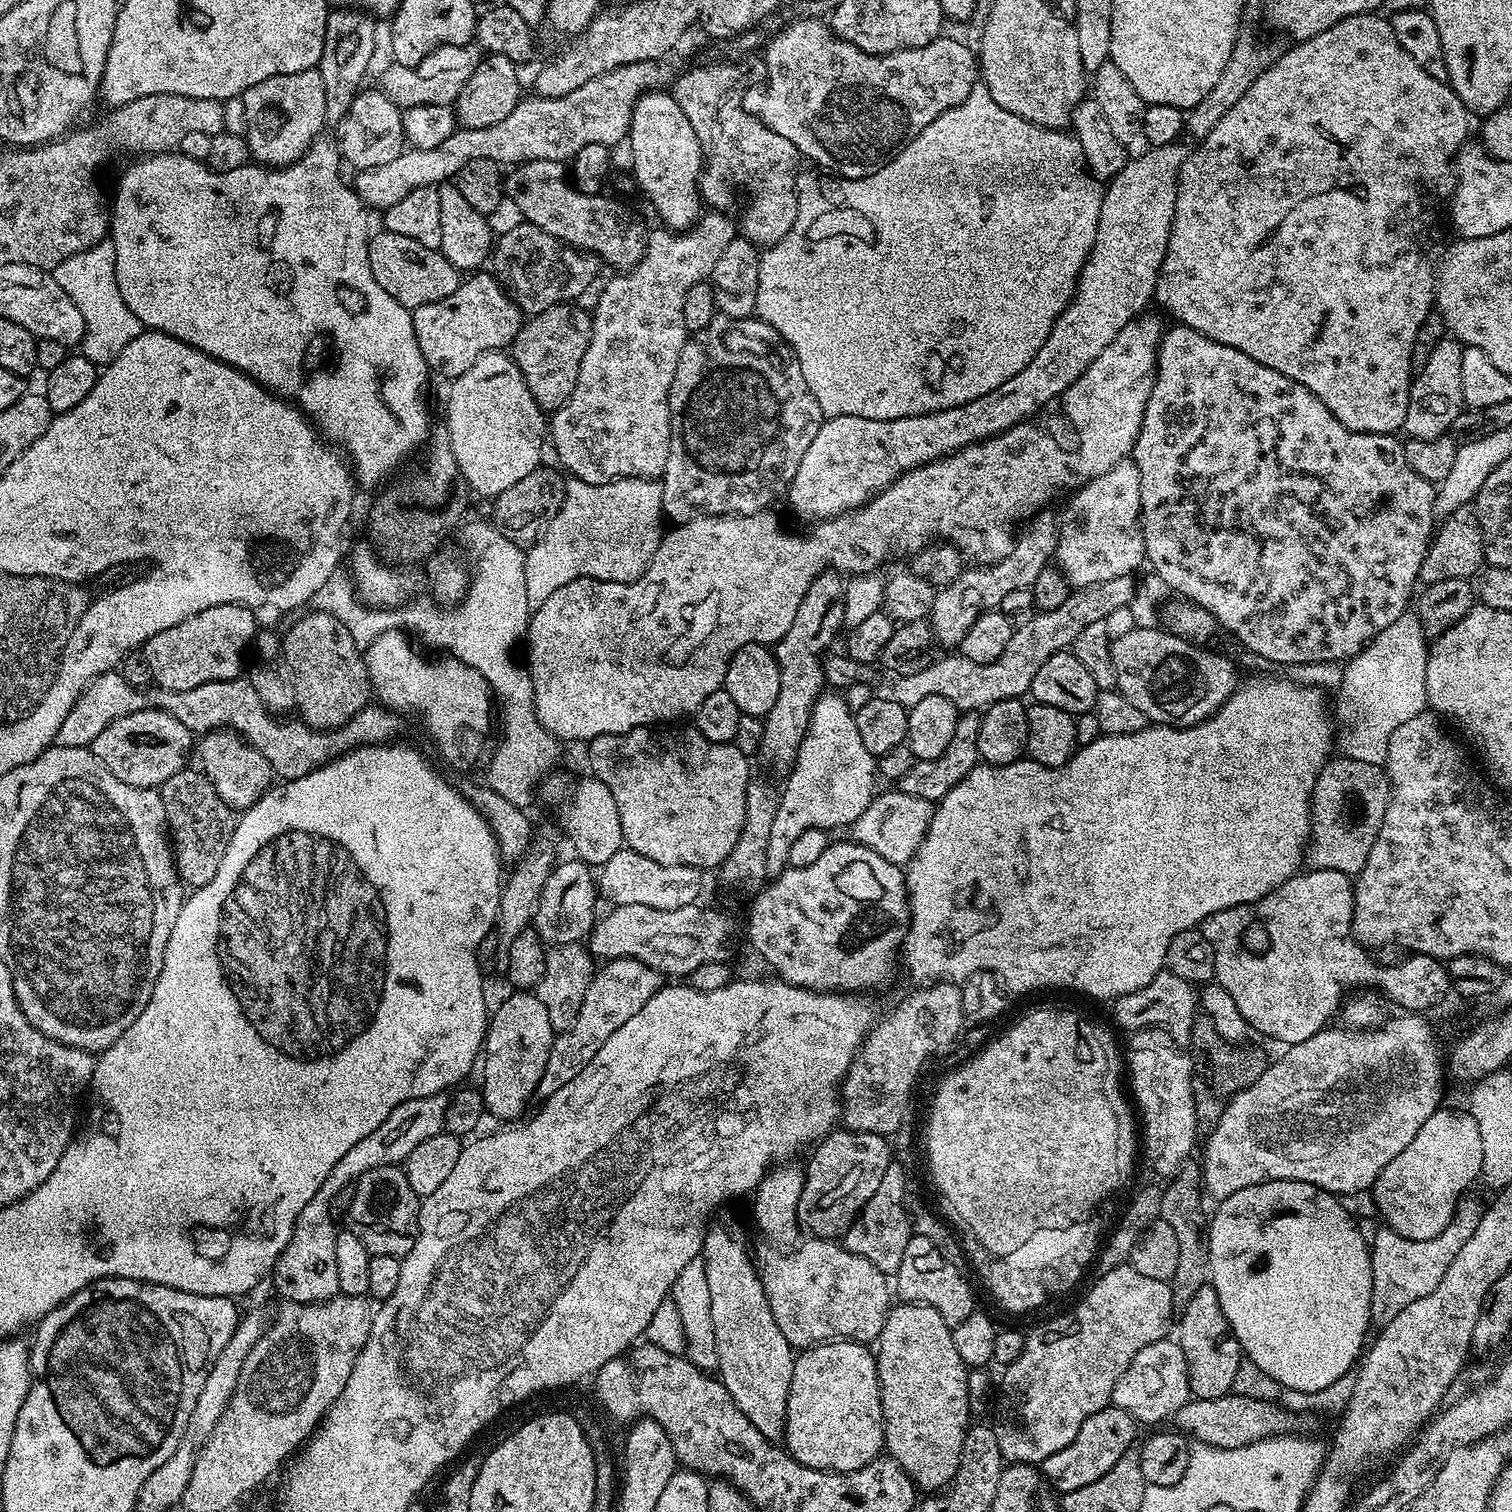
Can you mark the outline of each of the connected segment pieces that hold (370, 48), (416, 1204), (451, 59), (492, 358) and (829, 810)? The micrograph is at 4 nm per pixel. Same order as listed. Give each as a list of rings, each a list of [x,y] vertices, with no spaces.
[[[337,7],[329,11],[326,22],[326,38],[319,62],[322,86],[326,86],[326,121],[339,125],[352,105],[352,99],[361,91],[364,75],[372,64],[376,52],[376,24],[369,13],[354,8]]]
[[[391,1164],[366,1170],[366,1174],[362,1174],[360,1179],[355,1181],[355,1188],[352,1205],[348,1208],[347,1227],[350,1231],[363,1240],[366,1250],[373,1256],[408,1256],[416,1241],[422,1200],[414,1194],[414,1190],[410,1190],[410,1182],[406,1182],[403,1167]]]
[[[445,44],[442,55],[444,57],[440,54],[426,57],[419,68],[389,63],[389,68],[380,76],[379,91],[390,97],[401,110],[410,106],[455,105],[458,94],[462,94],[462,86],[466,86],[470,74],[474,74],[480,65],[482,52],[479,47],[467,44]]]
[[[507,351],[487,352],[466,370],[466,374],[455,377],[448,388],[448,437],[454,450],[454,458],[458,462],[460,475],[473,493],[494,498],[502,494],[502,490],[510,490],[514,482],[526,478],[530,470],[541,467],[540,455],[546,448],[546,412],[538,406],[534,394],[530,394],[530,386],[526,386],[526,378],[522,378],[522,370],[512,361]]]
[[[824,692],[816,700],[807,734],[788,774],[786,786],[778,798],[766,848],[765,875],[770,878],[785,870],[791,845],[803,831],[822,828],[828,832],[838,826],[849,827],[871,807],[875,799],[878,764],[863,745],[855,713],[843,695]]]

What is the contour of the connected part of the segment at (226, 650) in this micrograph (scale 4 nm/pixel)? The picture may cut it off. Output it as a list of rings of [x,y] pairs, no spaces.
[[[221,602],[218,606],[210,606],[208,610],[195,612],[190,618],[178,622],[178,626],[170,626],[170,630],[162,630],[158,634],[149,637],[147,644],[143,645],[142,651],[149,668],[152,671],[152,679],[159,687],[169,688],[170,690],[194,690],[194,686],[202,686],[206,682],[218,682],[219,680],[234,680],[241,675],[240,667],[244,664],[244,655],[253,647],[258,625],[256,626],[257,613],[251,608],[244,607],[240,602]]]

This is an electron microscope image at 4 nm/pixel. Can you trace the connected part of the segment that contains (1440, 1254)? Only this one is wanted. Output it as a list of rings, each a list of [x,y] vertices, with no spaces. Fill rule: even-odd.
[[[1461,1199],[1456,1205],[1452,1221],[1436,1238],[1429,1241],[1411,1241],[1390,1227],[1380,1226],[1370,1236],[1370,1255],[1372,1258],[1372,1320],[1383,1326],[1394,1319],[1410,1302],[1427,1296],[1442,1282],[1442,1278],[1451,1268],[1458,1250],[1470,1242],[1478,1230],[1484,1208],[1476,1200]]]

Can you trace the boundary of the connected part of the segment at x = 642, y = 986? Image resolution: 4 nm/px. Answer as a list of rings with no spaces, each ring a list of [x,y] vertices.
[[[629,956],[607,961],[603,967],[601,972],[599,969],[593,975],[574,1022],[553,1039],[550,1058],[536,1087],[537,1097],[550,1097],[554,1090],[562,1090],[570,1078],[578,1078],[590,1058],[602,1050],[602,1042],[606,1042],[606,1038],[610,1038],[618,1026],[634,1018],[634,1014],[638,1014],[638,1010],[642,1010],[642,1006],[646,1006],[646,1002],[650,1002],[650,998],[654,998],[654,994],[662,987],[661,973]]]

